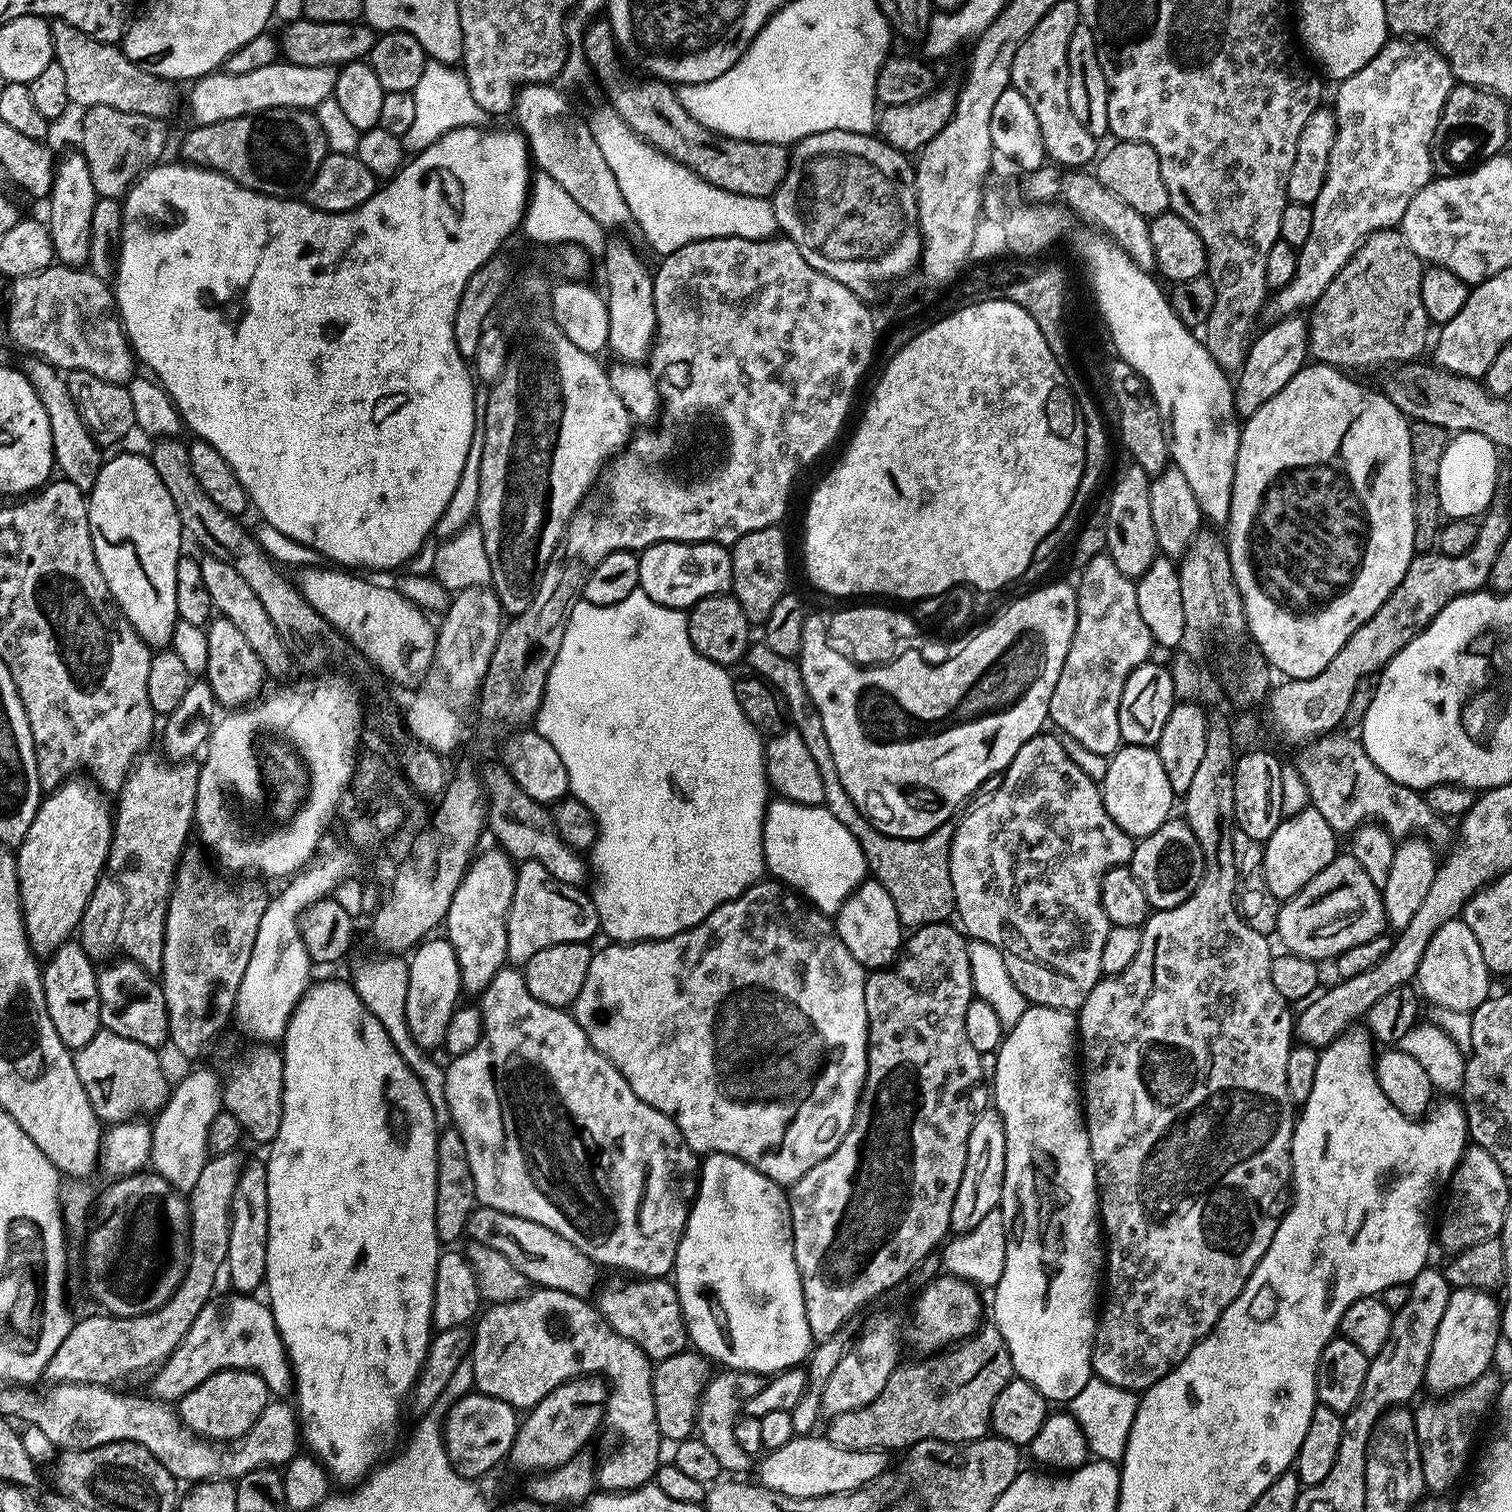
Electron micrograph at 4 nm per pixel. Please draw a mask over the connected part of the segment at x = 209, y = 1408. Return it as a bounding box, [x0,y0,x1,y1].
[178,1368,269,1442]

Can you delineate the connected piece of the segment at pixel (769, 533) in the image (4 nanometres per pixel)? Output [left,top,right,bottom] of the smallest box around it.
[731,526,788,626]

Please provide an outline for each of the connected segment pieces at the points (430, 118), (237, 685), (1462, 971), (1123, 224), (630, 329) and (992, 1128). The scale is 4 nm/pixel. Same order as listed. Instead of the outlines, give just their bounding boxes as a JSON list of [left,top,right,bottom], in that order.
[[402,59,487,153],[204,615,266,710],[1414,918,1490,1013],[1062,171,1156,270],[602,239,656,364],[950,1106,1006,1234]]

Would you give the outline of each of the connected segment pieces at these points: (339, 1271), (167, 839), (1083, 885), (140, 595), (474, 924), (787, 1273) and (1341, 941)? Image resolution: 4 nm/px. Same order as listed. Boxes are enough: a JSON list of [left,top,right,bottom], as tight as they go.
[[263,980,442,1486],[78,751,200,974],[948,734,1133,1013],[87,452,182,649],[446,846,517,998],[674,1152,814,1374],[1275,854,1388,962]]

